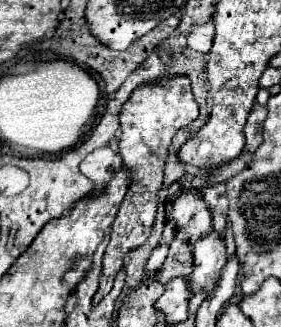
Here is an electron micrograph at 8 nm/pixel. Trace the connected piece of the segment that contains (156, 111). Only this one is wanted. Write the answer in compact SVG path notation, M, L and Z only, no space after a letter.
M165 75L163 79L157 79L153 83L139 85L129 101L123 105L119 121L121 121L121 135L119 135L119 155L121 155L121 167L131 173L131 185L127 189L127 195L121 203L121 209L111 225L111 237L109 245L103 255L103 271L101 271L101 283L93 297L93 303L97 305L113 287L113 279L117 271L123 265L125 255L139 247L147 235L151 233L155 211L157 211L157 191L163 183L163 163L167 157L167 149L171 145L173 135L195 121L199 115L199 107L191 93L191 81L187 75Z

